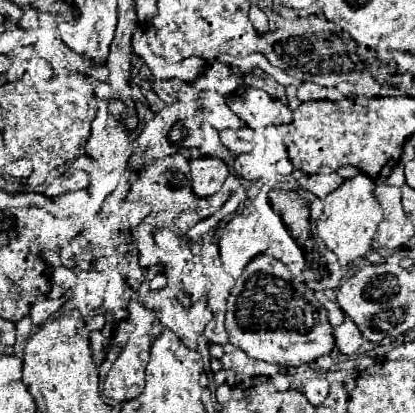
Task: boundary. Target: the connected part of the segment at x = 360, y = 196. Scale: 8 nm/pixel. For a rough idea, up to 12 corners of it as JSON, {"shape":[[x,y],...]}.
{"shape":[[363,173],[325,197],[315,231],[349,265],[369,251],[381,207]]}

